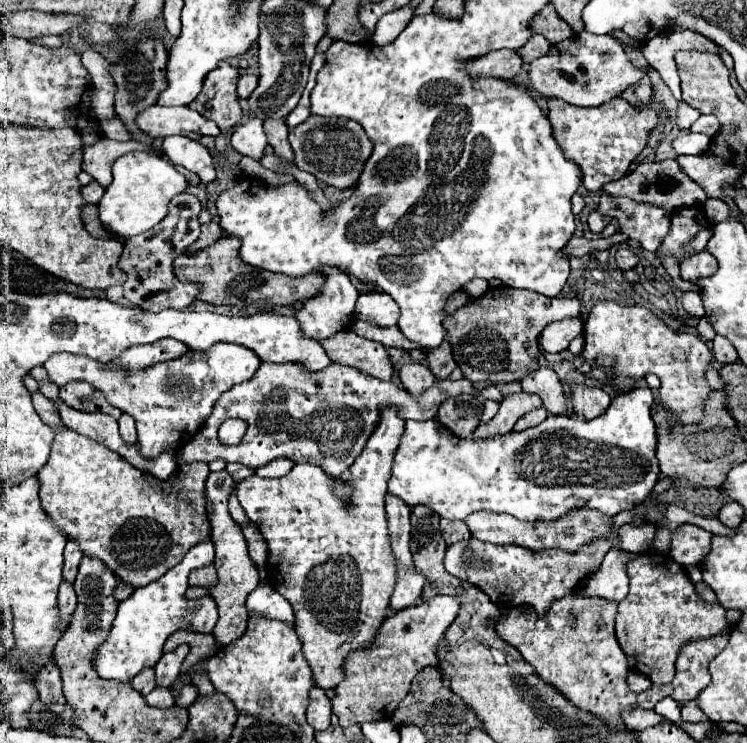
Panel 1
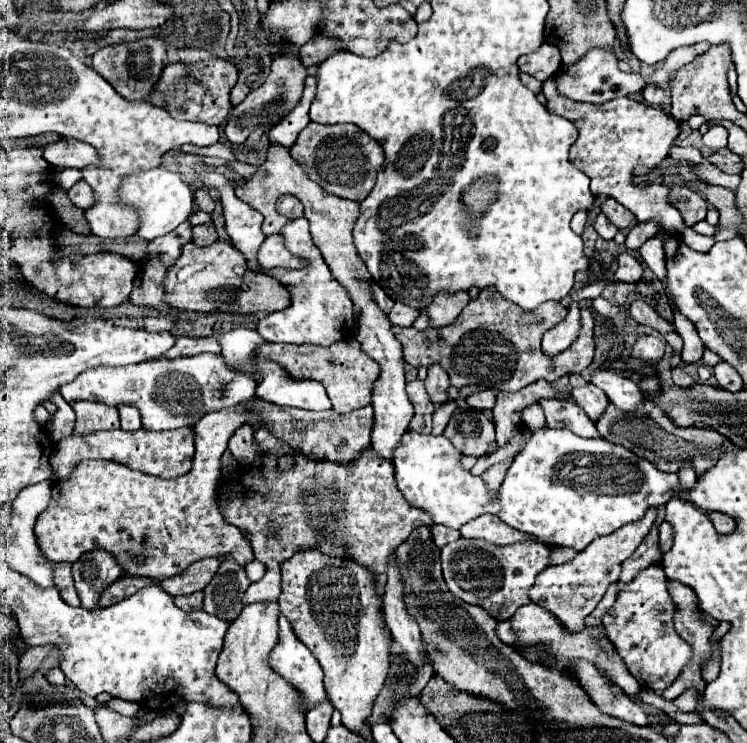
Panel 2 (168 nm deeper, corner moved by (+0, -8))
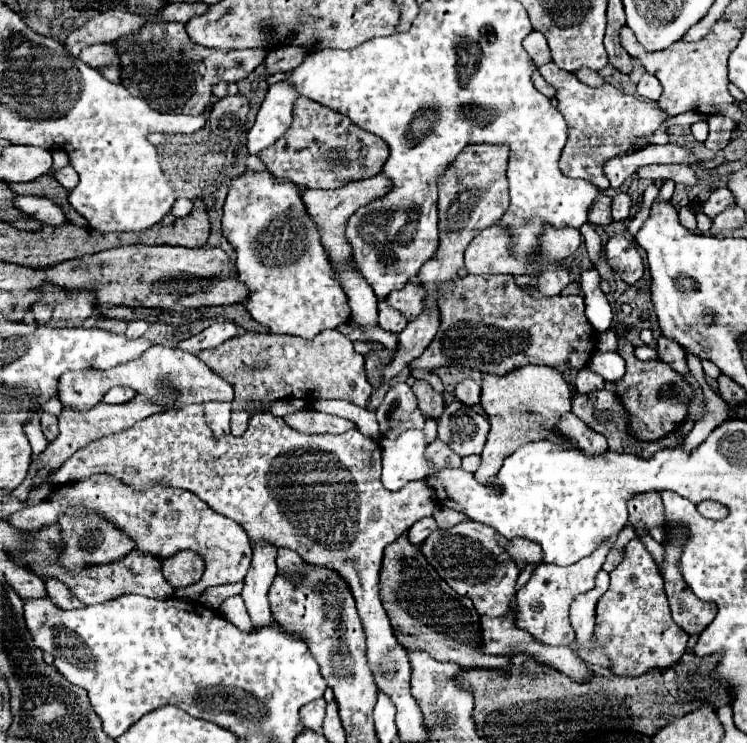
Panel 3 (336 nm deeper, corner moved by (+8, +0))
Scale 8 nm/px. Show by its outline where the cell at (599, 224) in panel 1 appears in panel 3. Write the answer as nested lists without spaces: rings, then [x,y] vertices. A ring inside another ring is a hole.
[[[598,194],[596,202],[590,208],[588,222],[596,224],[596,226],[608,226],[608,224],[614,222],[614,218],[612,218],[612,198],[610,196]]]

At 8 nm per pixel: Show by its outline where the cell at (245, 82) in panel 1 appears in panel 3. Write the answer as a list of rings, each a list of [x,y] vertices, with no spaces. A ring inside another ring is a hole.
[[[220,82],[220,84],[216,84],[216,86],[212,88],[212,94],[214,94],[216,98],[234,96],[234,94],[238,94],[238,86],[232,84],[232,82]]]

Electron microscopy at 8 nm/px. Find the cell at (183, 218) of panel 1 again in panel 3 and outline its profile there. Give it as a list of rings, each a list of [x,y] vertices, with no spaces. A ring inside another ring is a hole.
[[[134,320],[134,322],[130,322],[130,324],[128,324],[128,328],[126,328],[124,336],[126,336],[128,340],[140,338],[148,326],[150,326],[150,324],[148,324],[148,322],[144,322],[144,320]]]

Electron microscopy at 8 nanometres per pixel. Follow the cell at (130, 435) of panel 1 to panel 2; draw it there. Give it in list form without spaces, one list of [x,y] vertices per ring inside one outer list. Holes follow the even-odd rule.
[[[120,406],[120,428],[126,432],[136,432],[142,428],[140,424],[140,414],[132,406]]]

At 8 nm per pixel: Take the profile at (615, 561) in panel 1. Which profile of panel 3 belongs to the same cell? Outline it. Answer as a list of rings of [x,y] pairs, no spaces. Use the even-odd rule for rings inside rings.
[[[644,492],[630,496],[628,512],[630,512],[630,522],[634,522],[638,530],[646,530],[646,532],[652,526],[662,526],[666,520],[664,504],[658,492]]]

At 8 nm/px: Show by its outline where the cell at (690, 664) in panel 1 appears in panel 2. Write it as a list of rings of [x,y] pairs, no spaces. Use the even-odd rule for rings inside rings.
[[[690,688],[690,690],[684,690],[682,696],[674,698],[674,706],[678,710],[682,710],[682,712],[694,712],[696,710],[696,704],[698,704],[698,698],[700,698],[698,690],[696,688]]]

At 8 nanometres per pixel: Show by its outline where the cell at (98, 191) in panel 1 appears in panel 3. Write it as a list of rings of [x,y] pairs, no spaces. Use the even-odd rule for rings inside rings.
[[[70,164],[64,166],[64,168],[60,168],[60,170],[54,170],[52,176],[54,176],[64,188],[68,188],[68,190],[76,188],[76,184],[78,184],[78,174],[76,174],[76,170],[74,170]]]

